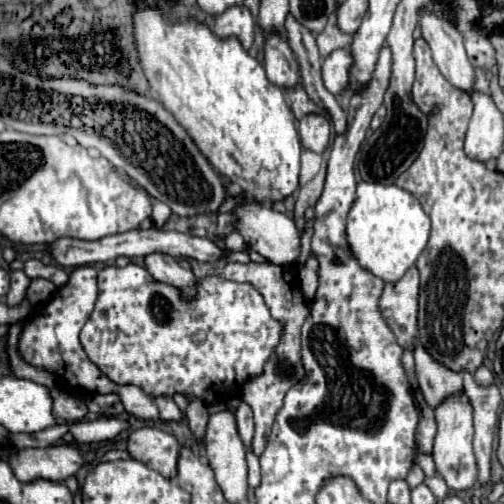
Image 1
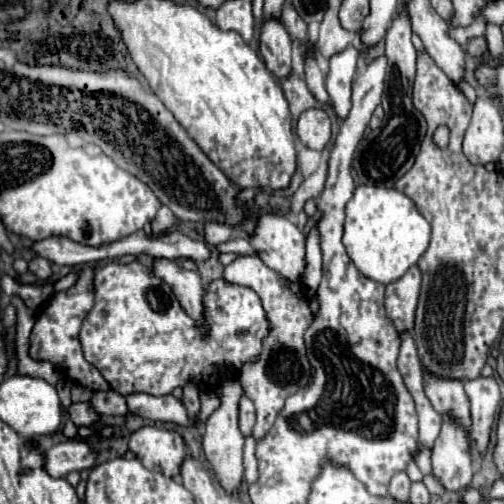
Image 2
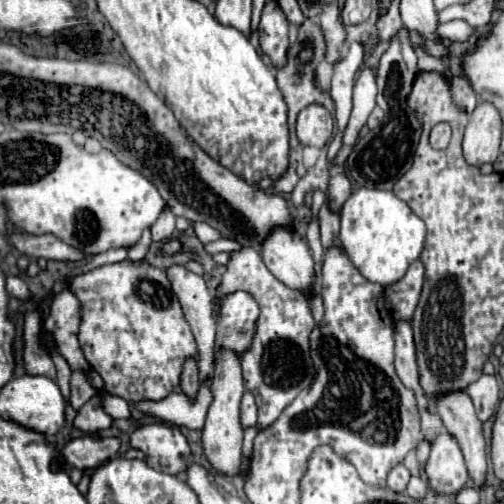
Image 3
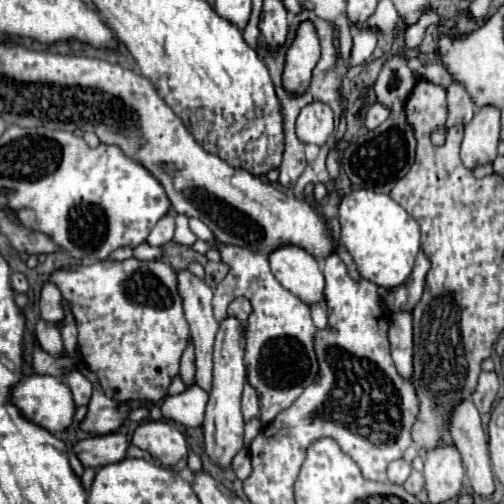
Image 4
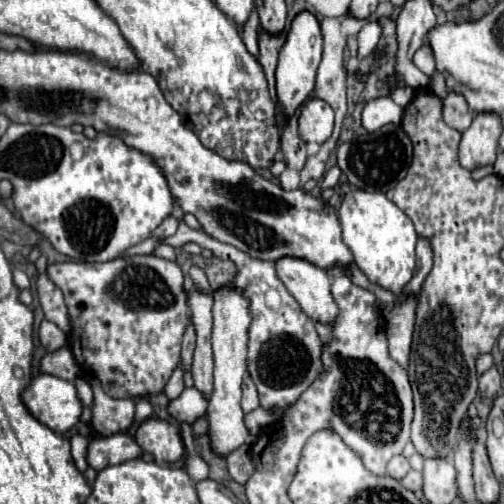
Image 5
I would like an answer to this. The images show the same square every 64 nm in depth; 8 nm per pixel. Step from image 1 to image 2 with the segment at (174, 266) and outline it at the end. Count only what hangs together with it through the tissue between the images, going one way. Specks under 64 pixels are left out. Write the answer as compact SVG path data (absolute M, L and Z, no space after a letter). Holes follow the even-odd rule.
M156 258L152 270L160 280L164 280L172 288L172 292L176 294L178 302L188 312L188 316L192 316L194 320L202 320L204 284L200 276L192 270L184 270L174 260L164 260L164 258Z

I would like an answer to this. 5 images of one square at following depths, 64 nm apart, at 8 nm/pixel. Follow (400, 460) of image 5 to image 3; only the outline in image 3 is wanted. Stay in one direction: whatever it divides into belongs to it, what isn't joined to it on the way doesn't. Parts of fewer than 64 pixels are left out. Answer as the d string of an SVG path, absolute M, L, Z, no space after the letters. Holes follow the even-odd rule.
M398 464L392 468L392 472L388 474L388 488L392 492L404 492L406 486L408 486L408 480L410 480L410 472L406 470L404 464Z

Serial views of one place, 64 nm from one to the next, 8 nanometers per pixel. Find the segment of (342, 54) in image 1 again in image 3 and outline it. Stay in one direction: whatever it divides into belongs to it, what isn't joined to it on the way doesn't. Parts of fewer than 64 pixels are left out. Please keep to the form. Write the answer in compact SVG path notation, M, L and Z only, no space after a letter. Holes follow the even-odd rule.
M352 42L348 46L348 54L334 64L332 84L330 84L330 96L336 106L336 120L338 120L338 134L328 146L328 160L334 160L342 146L342 134L348 124L348 116L352 110L352 86L356 80L356 74L364 60L364 46L358 42Z

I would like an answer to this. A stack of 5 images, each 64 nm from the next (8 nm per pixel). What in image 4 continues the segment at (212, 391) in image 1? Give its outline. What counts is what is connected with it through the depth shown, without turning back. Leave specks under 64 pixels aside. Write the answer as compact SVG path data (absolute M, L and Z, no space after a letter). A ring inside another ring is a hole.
M128 258L124 262L114 262L114 260L104 260L104 262L96 262L92 266L72 266L72 268L64 268L64 270L56 270L50 280L60 288L62 298L70 302L72 306L72 314L76 316L76 324L78 324L78 352L82 362L98 376L100 386L104 390L104 394L112 400L118 402L158 402L162 398L166 398L168 386L172 382L174 376L178 376L178 366L180 366L180 356L184 352L184 348L190 342L190 330L188 330L188 322L184 318L184 310L180 306L180 294L176 290L176 270L166 266L160 260L136 260L136 258ZM240 296L240 298L234 298L228 306L228 316L234 316L240 320L242 324L242 330L246 330L246 322L248 322L248 316L252 314L252 304L248 298Z

